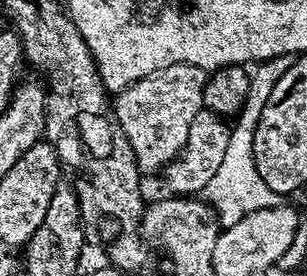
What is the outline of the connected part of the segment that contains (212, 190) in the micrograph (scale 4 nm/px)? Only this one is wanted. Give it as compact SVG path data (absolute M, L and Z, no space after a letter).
M252 122L252 126L248 126L248 130L244 130L244 134L240 134L240 125L233 123L225 157L214 177L201 190L201 199L216 211L216 217L221 227L232 227L238 220L242 220L244 216L250 215L254 211L283 205L283 197L274 192L272 188L267 187L262 176L258 176L253 150L254 132L256 131L257 124L255 122Z

